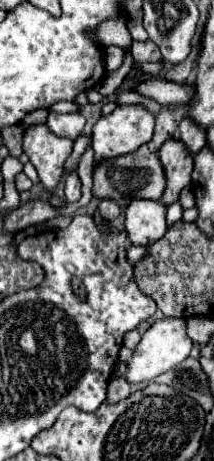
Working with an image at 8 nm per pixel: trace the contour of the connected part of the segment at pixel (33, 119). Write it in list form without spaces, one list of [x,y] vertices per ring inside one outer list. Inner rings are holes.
[[[37,109],[37,111],[31,111],[29,115],[25,115],[25,119],[21,121],[21,125],[27,129],[27,127],[31,127],[31,125],[45,123],[45,117],[47,117],[47,109]]]

